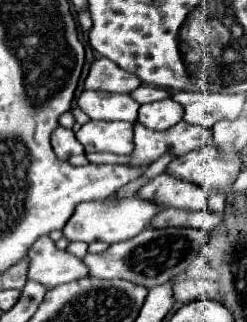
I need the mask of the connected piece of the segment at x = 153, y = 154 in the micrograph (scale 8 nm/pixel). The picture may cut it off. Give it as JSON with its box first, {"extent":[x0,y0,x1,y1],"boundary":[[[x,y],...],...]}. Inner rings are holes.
{"extent":[87,120,213,164],"boundary":[[[183,120],[163,132],[151,132],[149,128],[141,128],[141,124],[135,124],[135,148],[131,154],[119,156],[99,152],[99,154],[87,154],[87,160],[91,164],[151,164],[165,152],[181,156],[187,154],[189,150],[207,146],[211,140],[213,140],[211,130],[187,124]]]}

